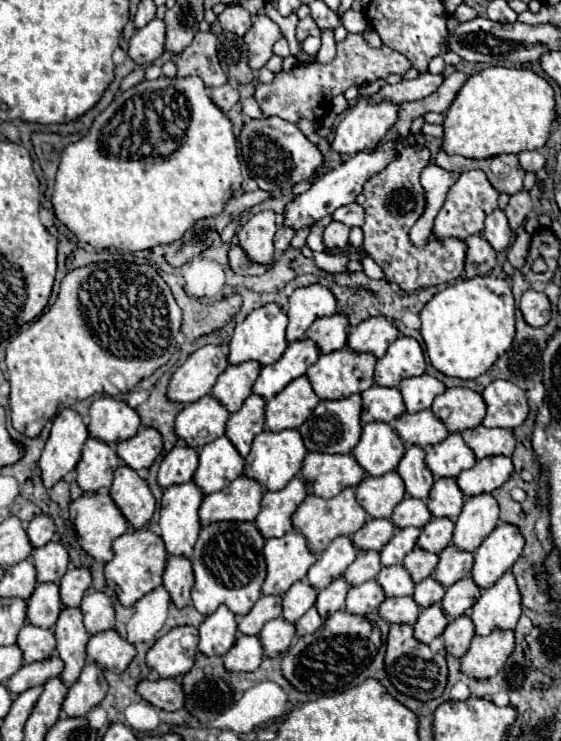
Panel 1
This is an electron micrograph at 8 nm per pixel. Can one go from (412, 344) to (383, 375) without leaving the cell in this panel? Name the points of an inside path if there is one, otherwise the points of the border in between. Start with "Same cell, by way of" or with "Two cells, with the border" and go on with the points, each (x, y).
Same cell, by way of (398, 354)

